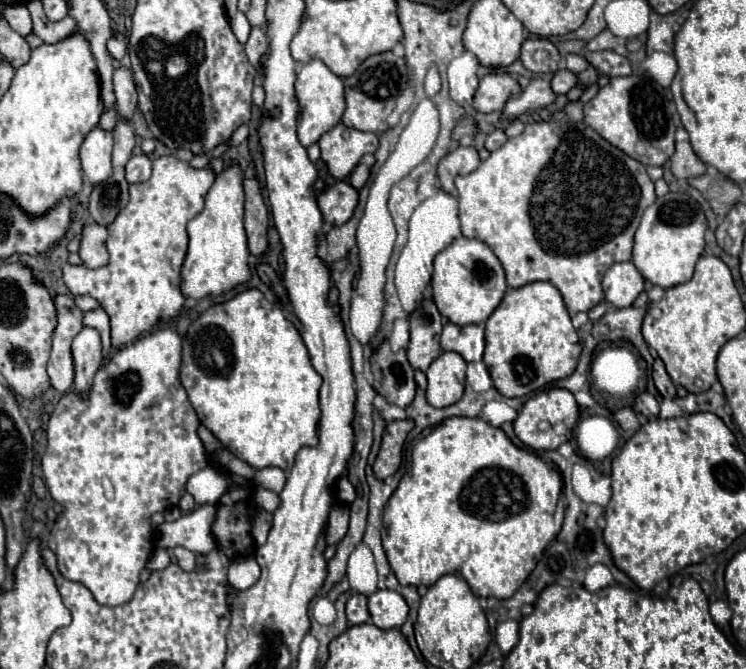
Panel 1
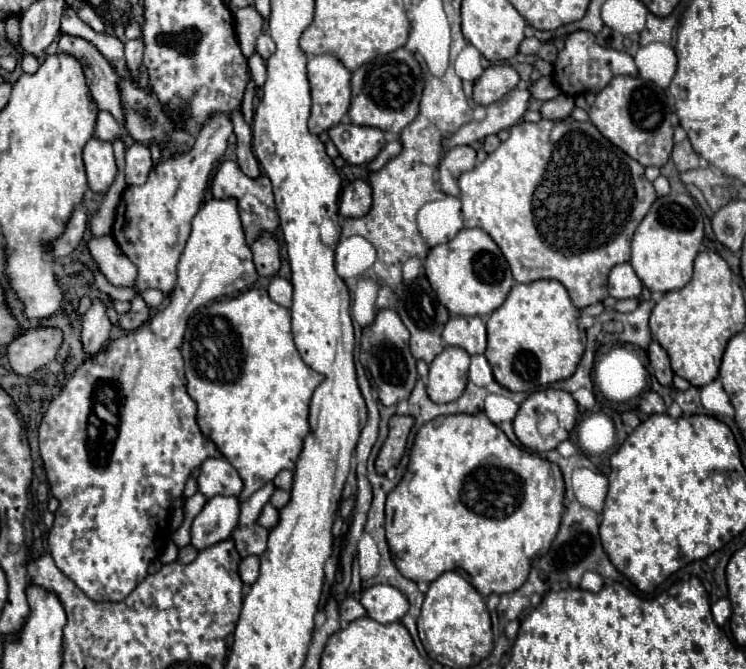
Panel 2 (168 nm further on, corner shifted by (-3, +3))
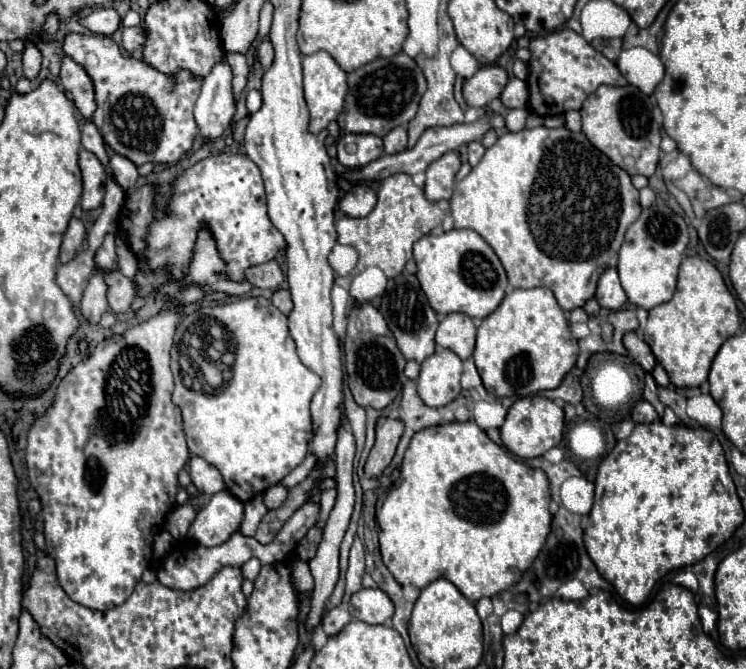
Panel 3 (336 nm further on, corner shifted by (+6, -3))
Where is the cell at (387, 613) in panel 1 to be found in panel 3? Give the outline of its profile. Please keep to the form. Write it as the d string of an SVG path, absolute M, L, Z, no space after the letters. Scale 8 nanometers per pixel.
M360 589L352 595L348 611L358 621L370 625L386 625L394 615L394 605L382 589Z

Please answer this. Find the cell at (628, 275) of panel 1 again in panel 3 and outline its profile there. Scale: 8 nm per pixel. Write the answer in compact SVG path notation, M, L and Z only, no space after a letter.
M606 269L598 281L598 289L596 289L596 299L602 305L602 309L606 311L616 311L620 309L628 297L620 285L620 277L616 269Z

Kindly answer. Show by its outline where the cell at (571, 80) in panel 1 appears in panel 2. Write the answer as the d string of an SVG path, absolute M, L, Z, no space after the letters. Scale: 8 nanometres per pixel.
M541 77L533 83L529 83L529 93L531 93L533 99L549 101L549 99L555 99L559 95L559 89L557 89L557 85L553 83L551 77Z

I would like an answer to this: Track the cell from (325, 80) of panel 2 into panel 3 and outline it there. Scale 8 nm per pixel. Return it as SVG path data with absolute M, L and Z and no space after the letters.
M320 51L314 55L306 55L302 59L302 71L304 71L304 97L310 109L310 125L308 131L310 133L320 133L322 129L328 127L330 121L334 121L342 107L344 107L344 97L346 97L346 73L336 65L336 61Z

